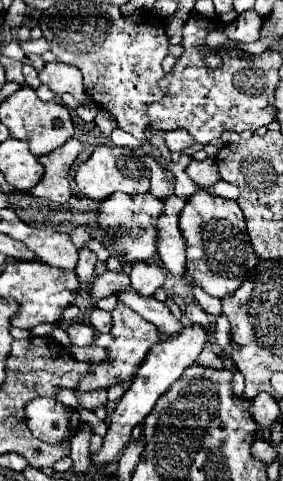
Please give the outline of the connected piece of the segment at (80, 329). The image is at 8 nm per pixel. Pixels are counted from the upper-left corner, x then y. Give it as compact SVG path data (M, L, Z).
M85 323L69 325L67 333L69 333L73 345L77 345L77 347L87 347L95 341L95 329L91 325L85 325Z

